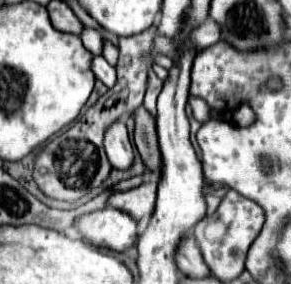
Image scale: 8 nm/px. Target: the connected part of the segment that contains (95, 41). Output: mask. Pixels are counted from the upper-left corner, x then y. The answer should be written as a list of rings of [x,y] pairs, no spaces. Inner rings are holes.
[[[83,25],[83,31],[81,31],[81,41],[83,45],[93,53],[93,55],[101,55],[101,31],[99,29],[93,29],[93,27],[85,27]]]

